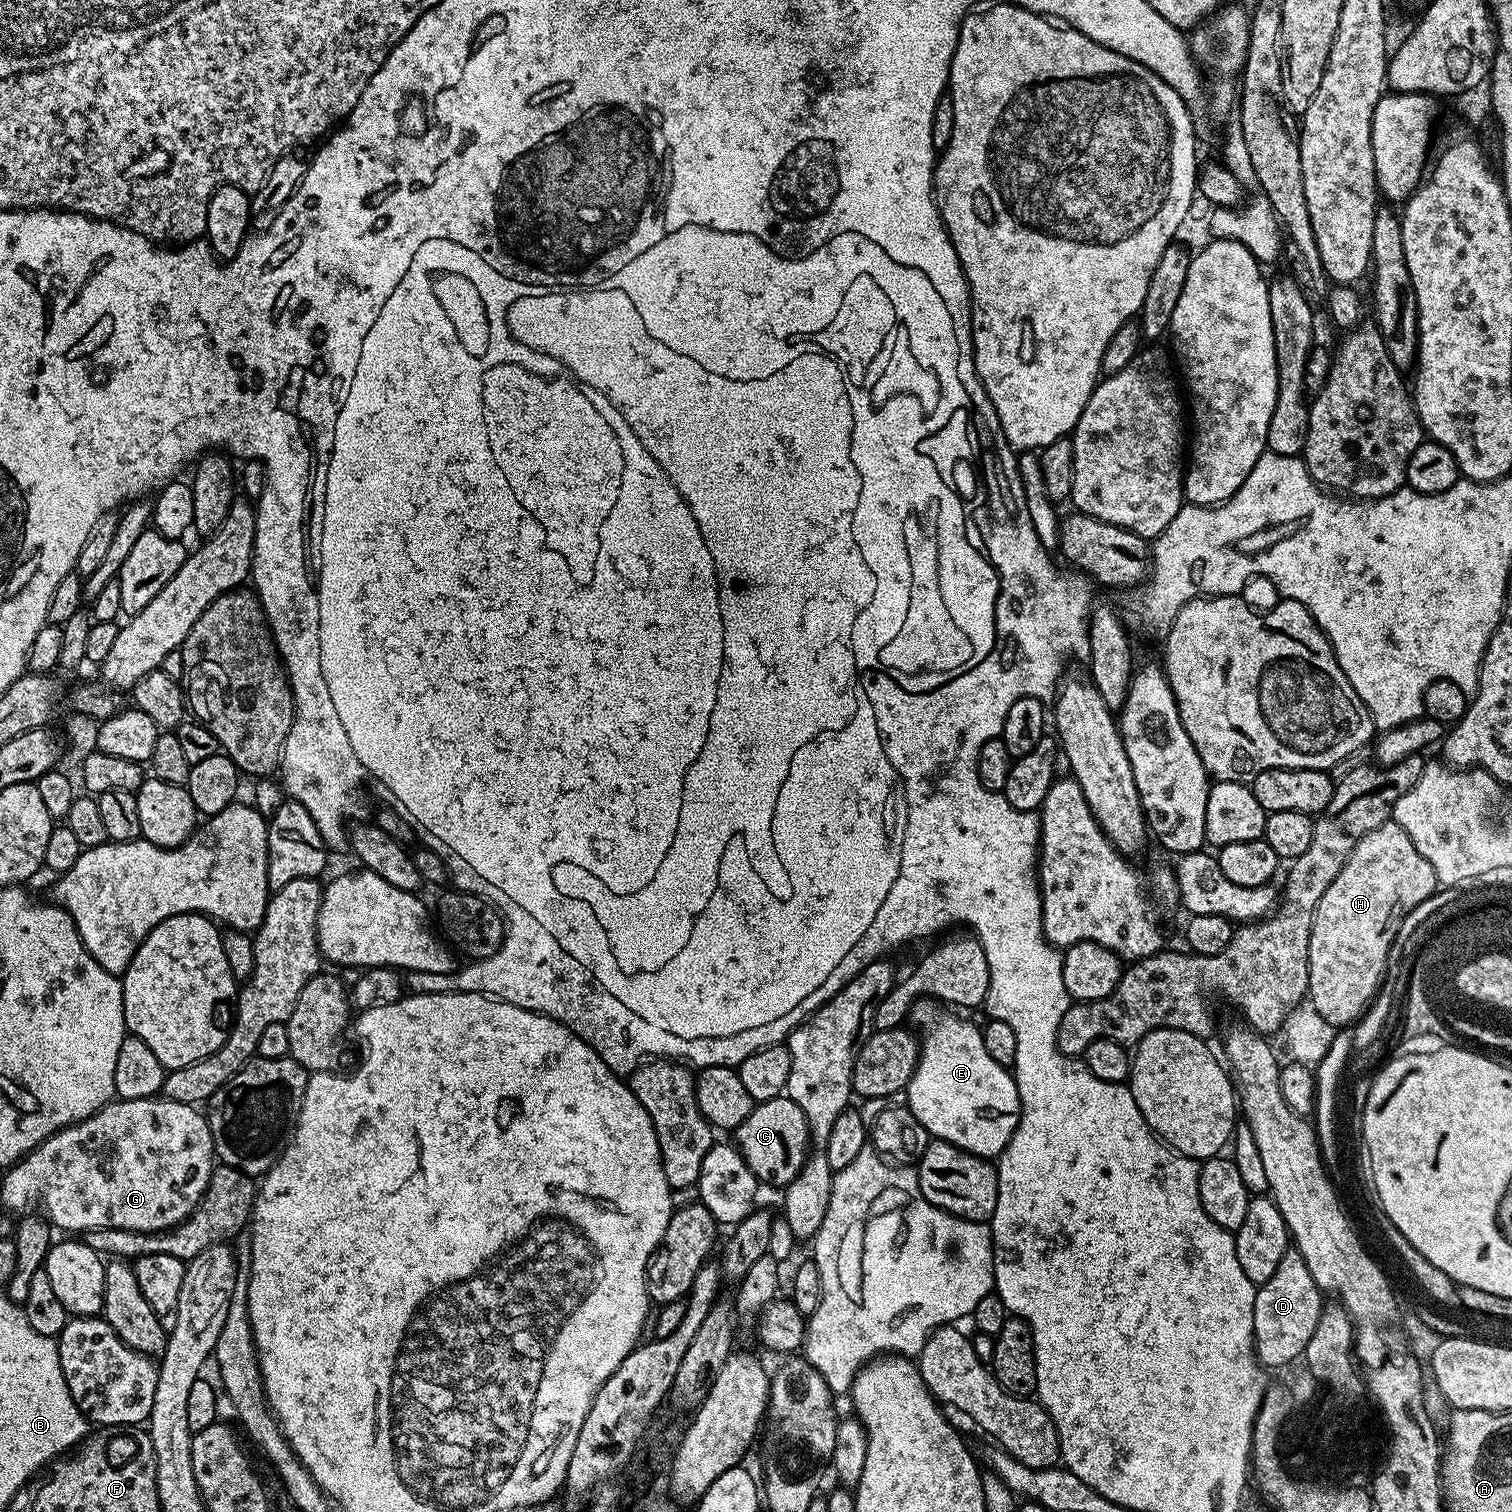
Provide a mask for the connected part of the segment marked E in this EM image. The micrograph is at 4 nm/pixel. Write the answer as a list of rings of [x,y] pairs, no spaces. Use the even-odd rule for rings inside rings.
[[[931,998],[917,1000],[913,1004],[910,1020],[920,1027],[920,1060],[906,1089],[906,1107],[912,1111],[914,1118],[918,1118],[918,1122],[922,1122],[922,1126],[926,1126],[929,1137],[950,1142],[975,1156],[996,1158],[1010,1142],[1020,1121],[1016,1078],[1009,1069],[998,1066],[998,1062],[986,1054],[980,1028],[960,1016],[963,1015],[941,1006]]]

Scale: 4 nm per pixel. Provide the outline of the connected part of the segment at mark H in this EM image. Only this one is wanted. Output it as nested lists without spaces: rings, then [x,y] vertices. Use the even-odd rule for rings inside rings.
[[[1395,822],[1378,826],[1378,830],[1370,830],[1370,834],[1354,846],[1338,878],[1334,878],[1326,894],[1322,894],[1322,902],[1318,902],[1310,930],[1307,999],[1335,1029],[1343,1029],[1343,1024],[1355,1025],[1367,1012],[1368,1005],[1380,988],[1380,981],[1386,975],[1384,967],[1388,964],[1388,952],[1393,951],[1392,943],[1398,930],[1406,924],[1406,917],[1412,913],[1414,906],[1430,898],[1437,888],[1434,866],[1418,854],[1418,846],[1410,842],[1410,834],[1406,834],[1402,826]]]

